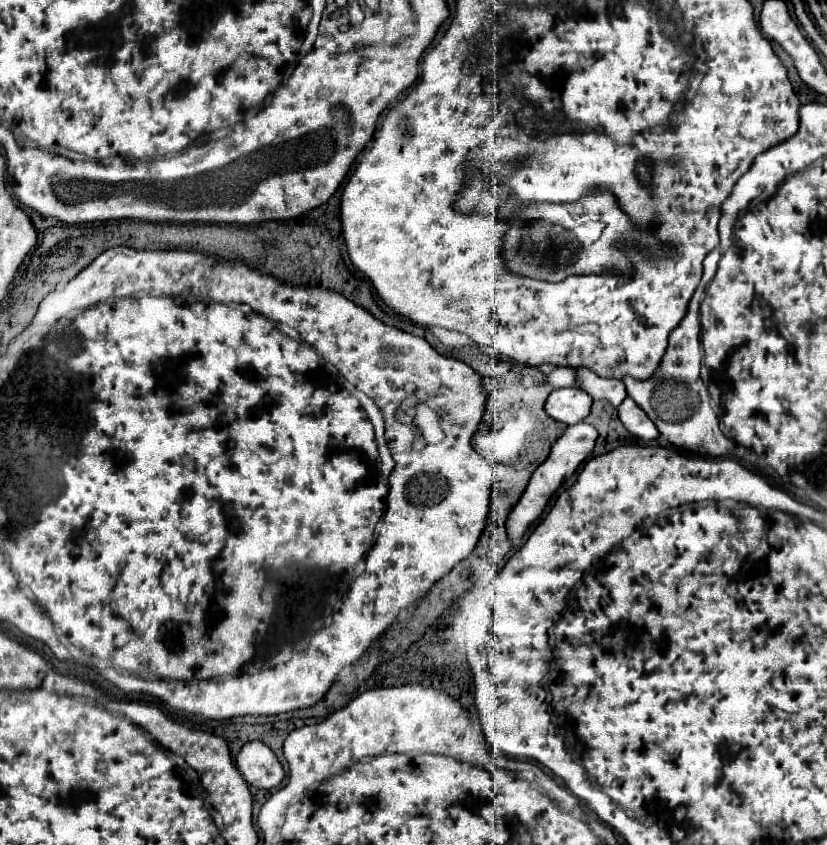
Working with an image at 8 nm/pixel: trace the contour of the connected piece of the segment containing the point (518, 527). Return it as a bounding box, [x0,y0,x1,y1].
[506,422,598,542]

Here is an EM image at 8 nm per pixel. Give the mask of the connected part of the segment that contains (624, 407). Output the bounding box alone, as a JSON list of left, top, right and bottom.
[618,398,658,440]

